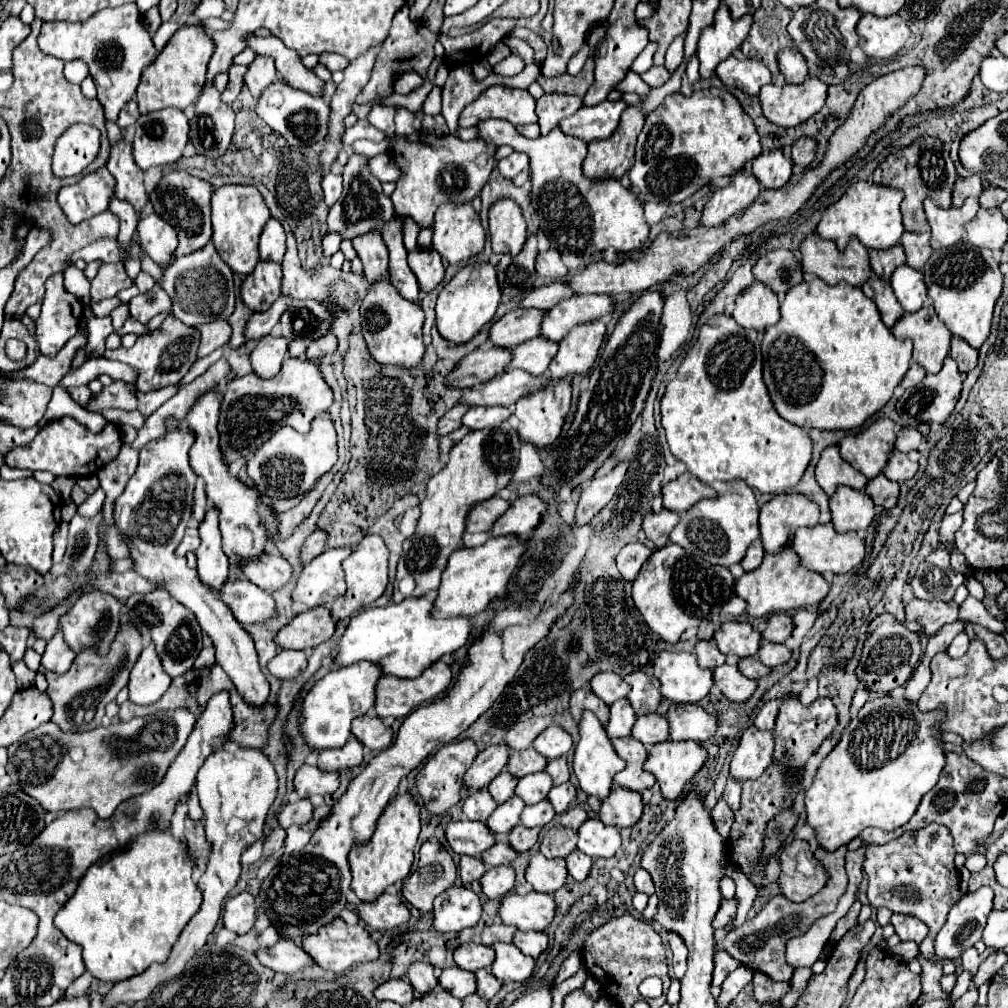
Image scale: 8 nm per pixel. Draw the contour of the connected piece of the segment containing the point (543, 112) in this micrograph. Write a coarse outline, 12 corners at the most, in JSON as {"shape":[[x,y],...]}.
{"shape":[[544,94],[536,102],[542,134],[582,107],[582,98]]}

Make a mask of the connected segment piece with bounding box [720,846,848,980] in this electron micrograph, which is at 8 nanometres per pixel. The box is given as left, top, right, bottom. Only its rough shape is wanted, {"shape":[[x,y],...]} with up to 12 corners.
{"shape":[[848,846],[814,856],[830,884],[800,904],[774,896],[720,946],[740,964],[790,980],[786,942],[834,912]]}

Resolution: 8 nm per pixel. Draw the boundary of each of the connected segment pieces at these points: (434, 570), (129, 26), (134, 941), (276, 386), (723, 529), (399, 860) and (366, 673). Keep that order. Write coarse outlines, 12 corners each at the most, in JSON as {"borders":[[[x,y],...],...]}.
{"borders":[[[510,422],[474,430],[428,480],[394,602],[438,588],[470,510],[508,486]],[[136,4],[44,22],[38,46],[88,64],[106,120],[158,56]],[[168,830],[92,864],[54,924],[102,982],[166,962],[202,906]],[[308,358],[278,376],[228,384],[226,462],[252,456],[282,426],[308,432],[334,392]],[[742,480],[694,504],[670,540],[730,568],[760,538]],[[408,794],[350,852],[352,890],[374,902],[408,878],[420,808]],[[380,664],[328,672],[302,704],[312,750],[348,742],[374,708]]]}

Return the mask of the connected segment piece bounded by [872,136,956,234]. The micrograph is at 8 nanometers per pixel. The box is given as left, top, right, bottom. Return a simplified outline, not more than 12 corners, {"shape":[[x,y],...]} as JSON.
{"shape":[[938,140],[892,152],[874,184],[904,192],[908,232],[930,232],[922,202],[952,206],[956,168]]}

